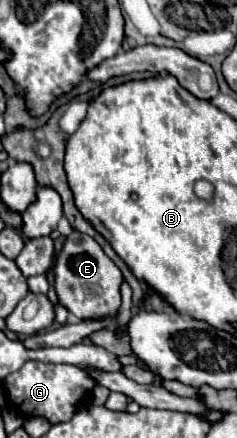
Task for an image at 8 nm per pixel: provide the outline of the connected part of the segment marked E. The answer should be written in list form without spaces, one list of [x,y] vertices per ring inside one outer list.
[[[72,231],[54,259],[54,289],[62,307],[66,307],[78,319],[106,317],[120,309],[120,285],[124,281],[122,271],[102,251],[102,247],[84,233]]]

